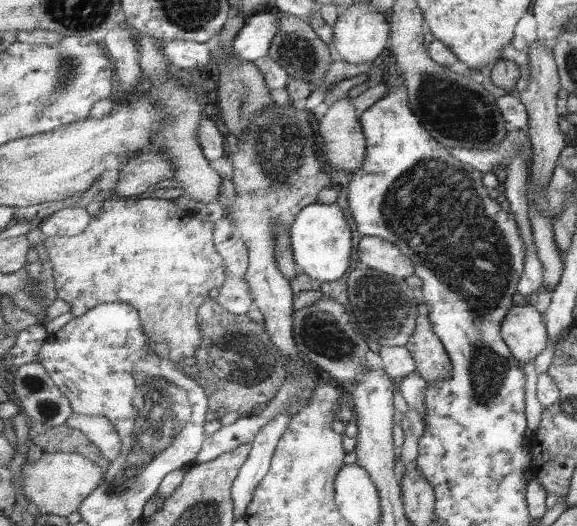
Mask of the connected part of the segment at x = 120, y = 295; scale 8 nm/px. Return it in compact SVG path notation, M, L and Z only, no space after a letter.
M174 199L107 200L91 215L91 223L82 234L71 238L44 238L53 265L57 296L71 304L71 314L76 318L82 318L89 310L104 303L132 305L141 313L142 326L150 338L150 350L176 364L193 360L204 338L198 312L209 300L210 290L226 283L225 259L217 252L214 228L215 223L188 214Z

